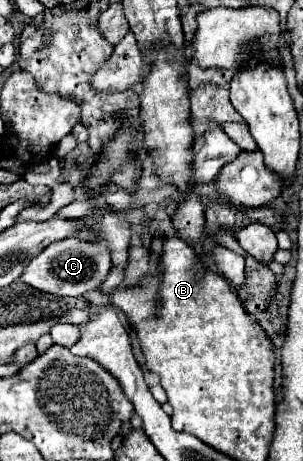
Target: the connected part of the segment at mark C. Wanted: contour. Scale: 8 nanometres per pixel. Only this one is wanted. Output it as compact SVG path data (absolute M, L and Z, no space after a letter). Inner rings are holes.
M67 237L65 241L55 241L45 247L21 273L21 281L31 285L37 291L57 295L57 297L81 297L85 291L97 289L109 271L111 259L109 251L101 245L91 245L85 241L77 241L75 237Z

